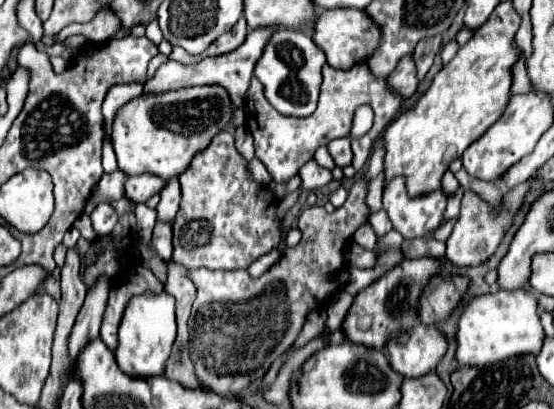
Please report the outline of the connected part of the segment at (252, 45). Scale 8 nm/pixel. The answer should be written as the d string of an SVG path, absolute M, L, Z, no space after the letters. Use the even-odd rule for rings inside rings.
M264 26L260 30L252 30L248 32L244 44L240 44L236 50L222 54L222 56L214 56L214 58L204 58L198 64L192 66L184 66L180 62L168 60L166 64L162 64L158 68L158 72L154 74L154 78L150 78L144 86L144 92L160 92L160 90L178 90L178 88L186 88L186 86L220 86L230 94L230 100L235 108L245 106L245 94L250 86L250 78L254 72L254 66L258 62L258 58L264 54L266 44L270 42L272 34L280 30L278 26Z

